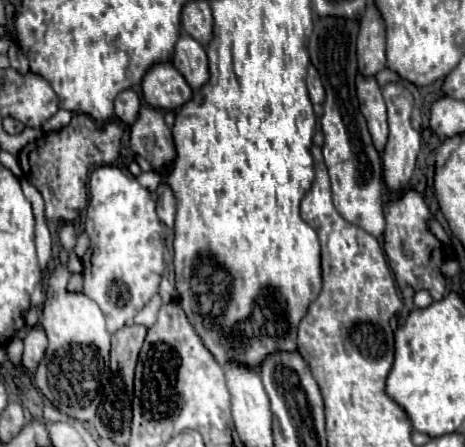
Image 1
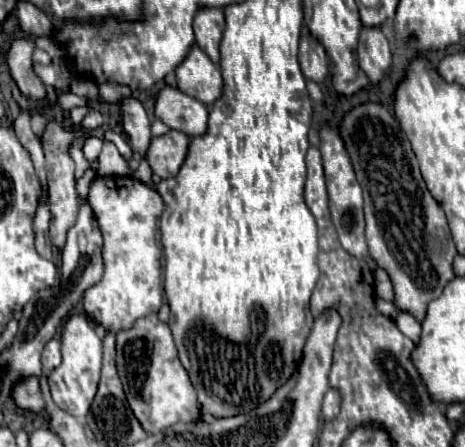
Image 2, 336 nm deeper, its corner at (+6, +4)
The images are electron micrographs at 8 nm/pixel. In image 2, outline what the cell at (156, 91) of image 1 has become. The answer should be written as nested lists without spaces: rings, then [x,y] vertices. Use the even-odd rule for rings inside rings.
[[[162,88],[156,100],[156,116],[168,128],[184,132],[188,138],[202,136],[208,130],[208,106],[178,88]]]

